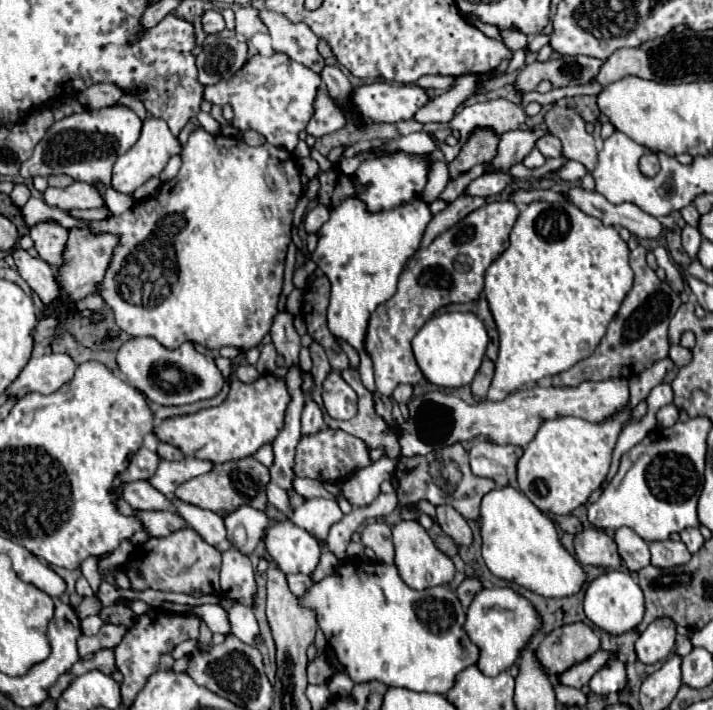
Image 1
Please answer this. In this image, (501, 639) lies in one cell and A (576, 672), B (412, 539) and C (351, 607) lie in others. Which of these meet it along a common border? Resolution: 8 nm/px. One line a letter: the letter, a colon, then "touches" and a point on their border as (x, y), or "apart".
A: apart
B: apart
C: touches (468, 637)

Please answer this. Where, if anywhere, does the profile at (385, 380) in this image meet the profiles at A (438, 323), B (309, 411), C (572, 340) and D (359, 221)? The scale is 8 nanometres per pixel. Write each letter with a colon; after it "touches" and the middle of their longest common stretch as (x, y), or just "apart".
A: touches (412, 348)
B: apart
C: touches (501, 253)
D: touches (388, 298)

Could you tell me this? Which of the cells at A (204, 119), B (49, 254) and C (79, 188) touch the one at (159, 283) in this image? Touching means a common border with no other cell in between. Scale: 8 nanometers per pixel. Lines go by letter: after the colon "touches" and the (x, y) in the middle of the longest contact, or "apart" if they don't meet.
A: touches (207, 131)
B: touches (51, 219)
C: touches (54, 206)

